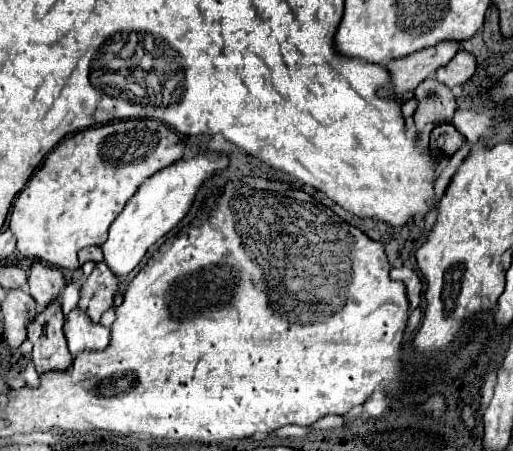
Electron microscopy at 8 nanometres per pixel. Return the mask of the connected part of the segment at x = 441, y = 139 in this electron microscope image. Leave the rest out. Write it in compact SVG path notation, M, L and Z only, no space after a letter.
M440 124L430 134L430 150L440 150L444 156L452 156L466 138L454 128L454 124Z

